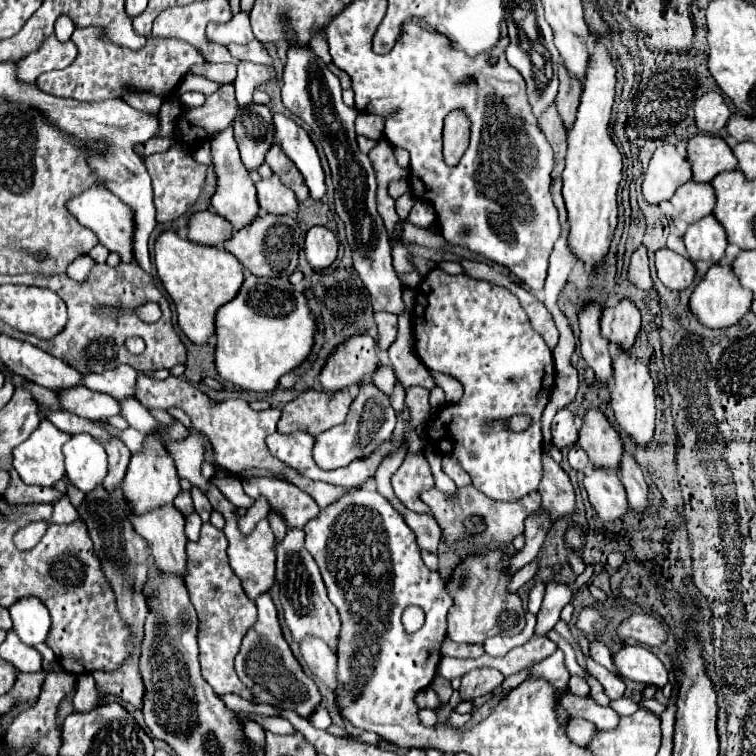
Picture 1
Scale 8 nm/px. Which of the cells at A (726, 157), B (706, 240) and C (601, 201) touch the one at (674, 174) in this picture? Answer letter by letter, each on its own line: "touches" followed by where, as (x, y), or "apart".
A: touches (691, 167)
B: apart
C: apart

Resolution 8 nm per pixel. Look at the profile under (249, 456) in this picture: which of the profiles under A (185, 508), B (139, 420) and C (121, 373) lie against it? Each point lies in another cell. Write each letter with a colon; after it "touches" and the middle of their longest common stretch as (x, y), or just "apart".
A: apart
B: touches (141, 403)
C: touches (135, 386)

